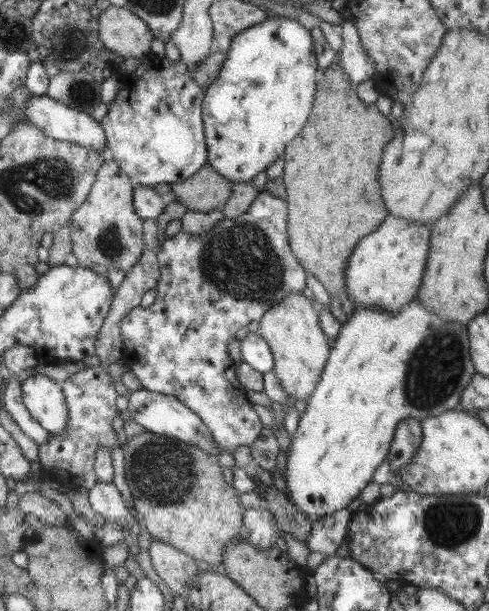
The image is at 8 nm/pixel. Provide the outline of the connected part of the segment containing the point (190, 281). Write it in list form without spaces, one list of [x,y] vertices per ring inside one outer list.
[[[263,189],[259,192],[254,202],[251,202],[248,211],[240,217],[224,218],[211,231],[202,233],[201,235],[190,235],[185,231],[180,231],[172,238],[168,237],[168,235],[165,238],[163,244],[157,249],[160,278],[156,287],[157,295],[153,305],[149,307],[139,305],[129,311],[121,320],[120,332],[125,351],[122,359],[127,367],[137,376],[142,387],[152,392],[176,397],[189,410],[199,415],[203,424],[209,429],[213,441],[217,443],[218,448],[221,451],[233,454],[240,446],[251,447],[255,443],[255,439],[259,437],[261,430],[263,430],[263,425],[261,424],[258,412],[255,411],[255,405],[247,399],[245,386],[238,380],[236,365],[229,357],[227,350],[228,341],[231,337],[235,337],[235,334],[241,327],[249,325],[253,320],[259,321],[270,307],[281,303],[283,299],[289,297],[291,294],[301,294],[306,288],[305,269],[299,265],[299,261],[291,253],[289,239],[287,239],[287,199],[275,198],[275,195],[271,195],[266,189]]]

